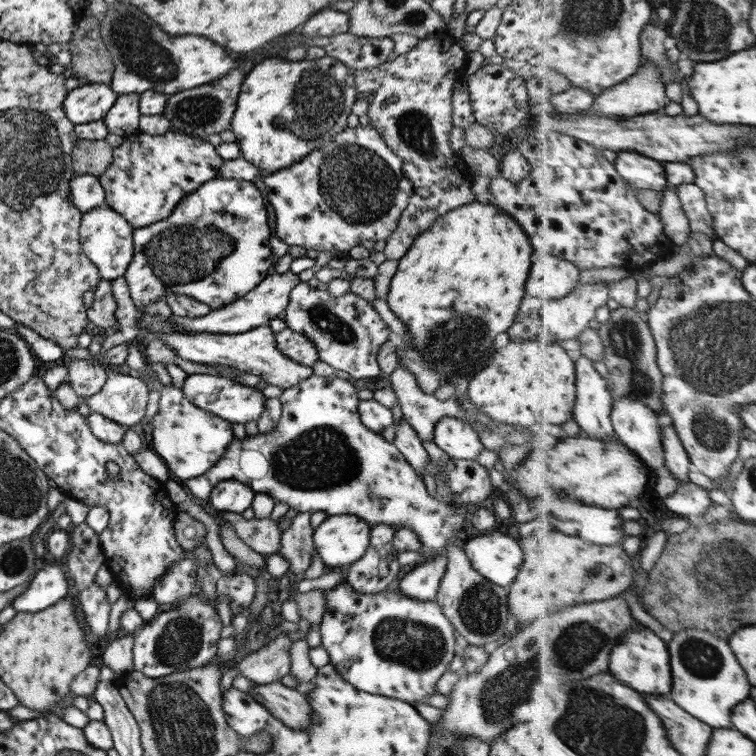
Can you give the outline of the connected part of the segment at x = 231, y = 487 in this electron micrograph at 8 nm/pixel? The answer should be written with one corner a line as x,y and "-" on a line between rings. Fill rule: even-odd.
226,479
214,486
207,500
211,511
242,514
246,508
251,507
254,495
255,492
247,484
234,479

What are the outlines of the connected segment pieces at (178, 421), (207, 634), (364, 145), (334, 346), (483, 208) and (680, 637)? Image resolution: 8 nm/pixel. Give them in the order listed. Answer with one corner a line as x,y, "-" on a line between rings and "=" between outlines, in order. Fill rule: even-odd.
173,385
162,388
159,409
153,418
154,452
164,460
170,474
178,476
180,482
206,474
222,458
236,437
230,421
194,406
=
190,596
188,602
182,602
178,608
161,607
158,613
134,634
134,669
148,678
160,678
206,666
216,659
217,642
224,628
215,606
202,596
=
368,126
348,128
332,141
314,150
300,162
268,175
264,180
266,200
276,215
276,236
289,247
300,246
306,251
338,252
346,255
363,240
386,241
398,226
414,188
402,171
402,159
386,146
380,134
=
299,282
293,289
284,320
288,327
303,334
315,345
320,361
355,379
376,378
384,374
377,356
380,347
389,340
391,330
370,301
352,291
334,298
330,291
314,283
=
476,200
438,217
428,230
417,237
412,248
398,262
390,283
388,306
406,324
416,352
442,368
444,378
473,377
492,358
492,352
488,350
494,348
494,338
510,328
520,300
525,297
524,282
528,278
532,266
531,256
534,254
528,235
505,210
492,203
=
696,627
676,632
670,643
675,674
674,690
670,697
690,714
716,729
734,728
734,706
748,700
754,688
748,678
748,671
740,664
730,644
730,639

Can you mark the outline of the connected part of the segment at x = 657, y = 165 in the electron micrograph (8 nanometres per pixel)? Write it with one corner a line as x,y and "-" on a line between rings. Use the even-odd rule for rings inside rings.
639,151
619,152
616,166
620,174
627,179
627,182
638,190
667,191
671,188
665,164

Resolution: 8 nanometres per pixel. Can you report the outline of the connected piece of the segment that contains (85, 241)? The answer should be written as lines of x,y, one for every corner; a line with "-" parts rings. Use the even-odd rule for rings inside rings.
106,205
83,213
79,226
80,245
84,255
96,265
103,279
113,281
127,271
133,256
134,229
120,213

